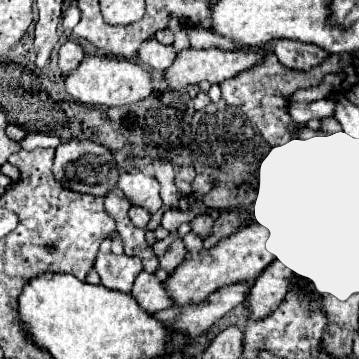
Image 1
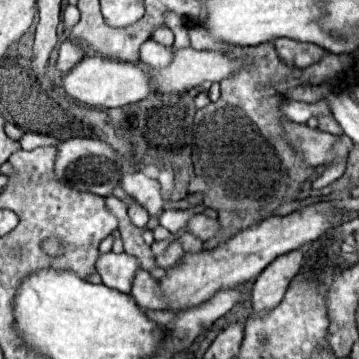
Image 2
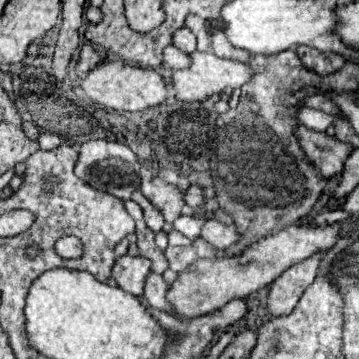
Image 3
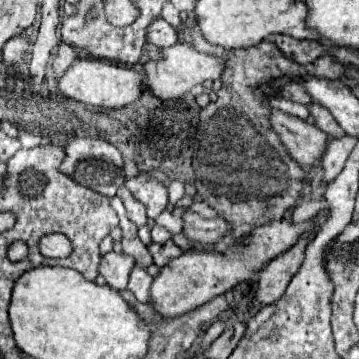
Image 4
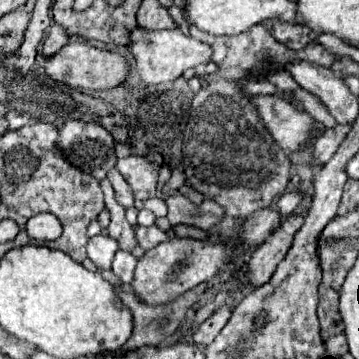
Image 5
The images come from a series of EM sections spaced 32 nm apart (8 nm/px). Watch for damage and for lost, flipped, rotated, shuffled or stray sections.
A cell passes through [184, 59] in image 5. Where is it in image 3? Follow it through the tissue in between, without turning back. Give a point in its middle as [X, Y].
[209, 75]

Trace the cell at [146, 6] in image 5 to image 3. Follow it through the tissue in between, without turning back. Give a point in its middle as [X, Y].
[184, 40]

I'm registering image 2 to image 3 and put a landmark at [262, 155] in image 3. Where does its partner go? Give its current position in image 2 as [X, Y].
[244, 147]

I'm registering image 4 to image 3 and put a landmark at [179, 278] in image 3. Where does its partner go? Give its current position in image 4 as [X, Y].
[165, 273]

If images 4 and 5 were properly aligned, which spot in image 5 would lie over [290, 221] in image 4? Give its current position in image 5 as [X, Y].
[278, 208]

